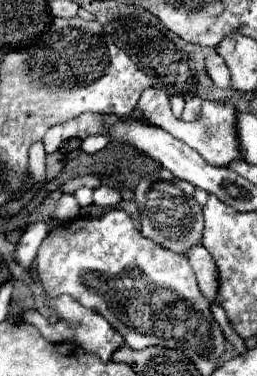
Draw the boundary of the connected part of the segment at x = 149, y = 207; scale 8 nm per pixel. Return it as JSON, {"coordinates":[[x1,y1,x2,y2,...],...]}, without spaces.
{"coordinates":[[162,169,138,183,134,189,134,199,140,209,140,231,144,237,180,255,186,255,192,245,202,245,200,239,204,231,204,215,202,205,198,205,194,199,194,185,180,181,170,171]]}

